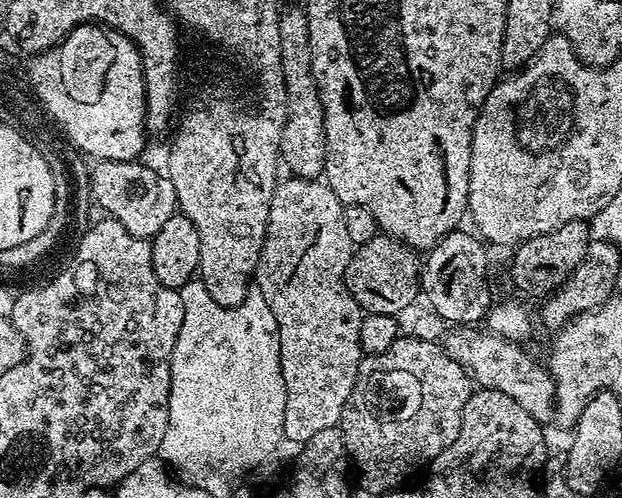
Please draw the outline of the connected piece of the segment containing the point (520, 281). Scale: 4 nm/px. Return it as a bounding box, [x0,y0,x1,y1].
[509,222,590,300]

